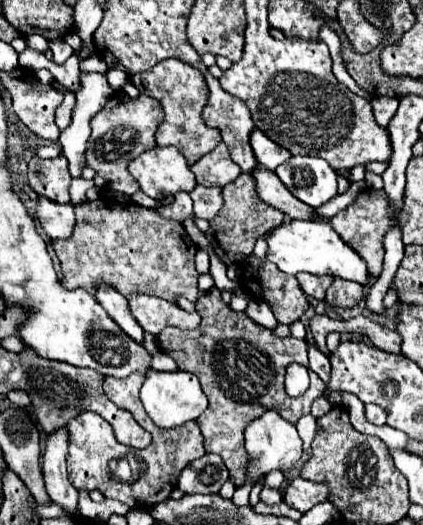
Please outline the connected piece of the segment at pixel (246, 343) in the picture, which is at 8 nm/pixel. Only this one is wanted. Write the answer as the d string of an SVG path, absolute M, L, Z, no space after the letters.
M215 286L207 294L199 296L199 300L195 304L195 310L201 316L201 324L195 330L165 328L155 338L157 338L159 350L165 352L167 356L171 356L177 362L177 370L191 372L191 374L195 374L199 378L201 388L203 388L205 396L209 398L209 408L197 418L197 424L199 424L201 434L205 438L205 452L217 454L217 456L223 458L223 462L225 462L225 466L229 470L229 480L237 488L237 486L241 486L241 482L245 482L245 466L249 466L249 454L245 454L245 446L243 446L245 426L249 426L249 422L253 422L253 418L259 418L265 410L277 410L285 420L297 424L297 420L301 416L309 414L313 400L325 394L325 384L315 372L309 372L309 376L311 376L309 390L299 398L287 396L285 386L283 386L285 368L291 362L307 366L307 344L305 344L305 340L297 340L293 336L287 336L287 338L273 336L271 330L255 324L247 314L233 312L221 300L221 292Z

